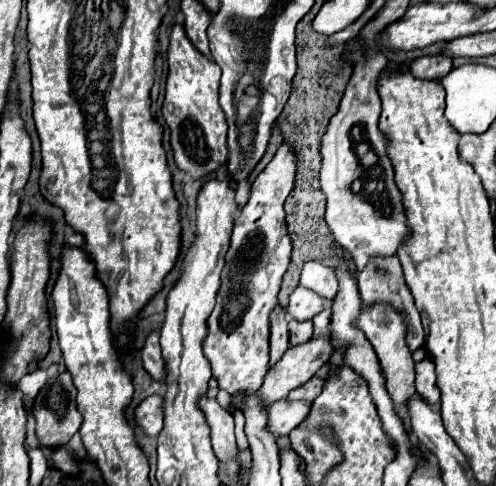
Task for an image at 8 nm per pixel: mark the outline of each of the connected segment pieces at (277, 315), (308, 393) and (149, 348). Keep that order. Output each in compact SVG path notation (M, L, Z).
M276 304L276 308L270 312L270 364L280 360L280 356L290 346L290 332L288 332L288 320L286 320L286 308L282 304Z
M314 376L302 388L292 390L292 394L288 394L288 400L304 400L304 402L312 404L320 396L320 392L322 392L322 378Z
M152 330L146 336L140 354L142 354L142 364L150 372L150 376L156 378L156 380L162 380L164 378L164 360L160 356L160 344L158 344L158 340L160 340L160 332Z

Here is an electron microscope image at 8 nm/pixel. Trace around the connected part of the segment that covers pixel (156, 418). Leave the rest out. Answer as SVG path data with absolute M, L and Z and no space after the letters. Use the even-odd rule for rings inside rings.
M158 394L144 398L138 404L138 408L134 410L134 418L136 418L136 424L148 436L160 434L160 430L162 430L162 398Z

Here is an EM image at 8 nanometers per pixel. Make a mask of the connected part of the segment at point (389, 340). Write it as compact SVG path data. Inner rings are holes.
M376 304L376 306L372 306L360 314L360 320L356 322L356 326L360 326L360 330L364 330L364 334L372 342L372 346L378 354L378 360L382 362L382 372L386 376L388 392L392 394L394 406L400 412L400 416L404 418L406 428L408 428L404 404L414 394L416 388L414 388L414 360L412 360L412 352L406 346L406 326L402 322L402 316L398 316L390 306Z

